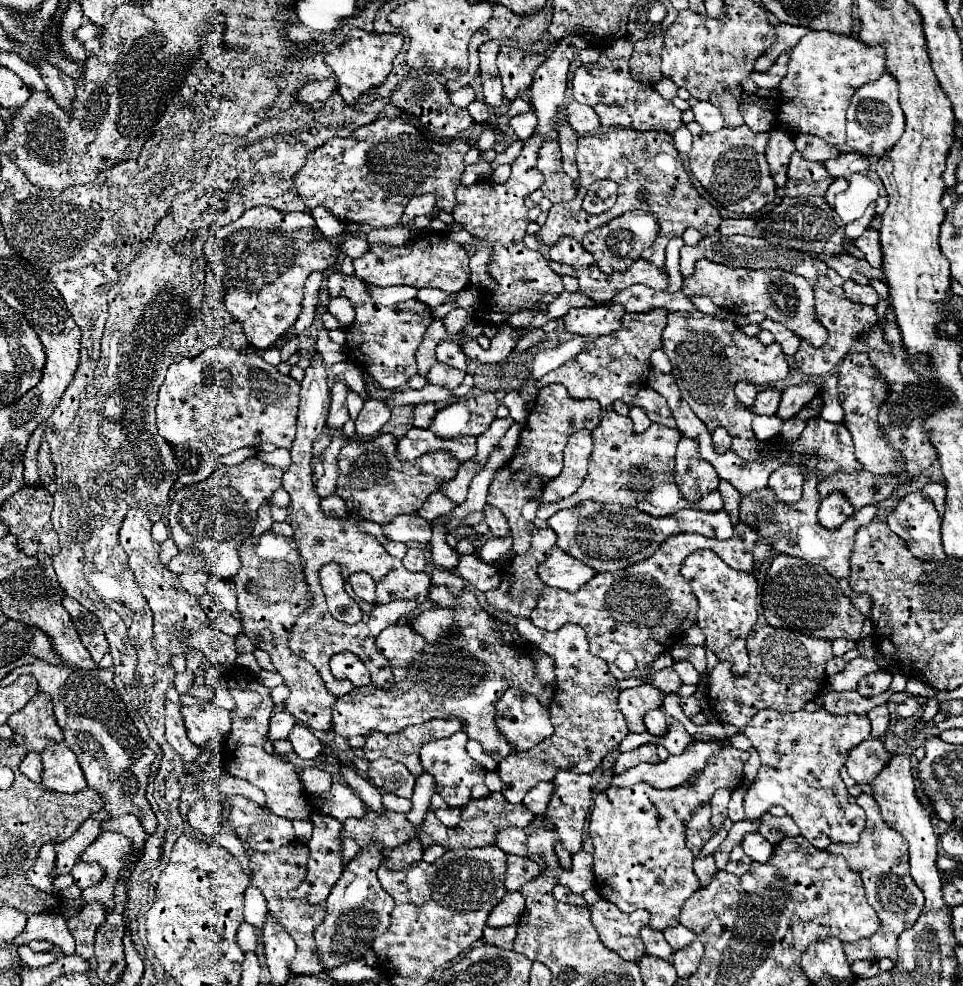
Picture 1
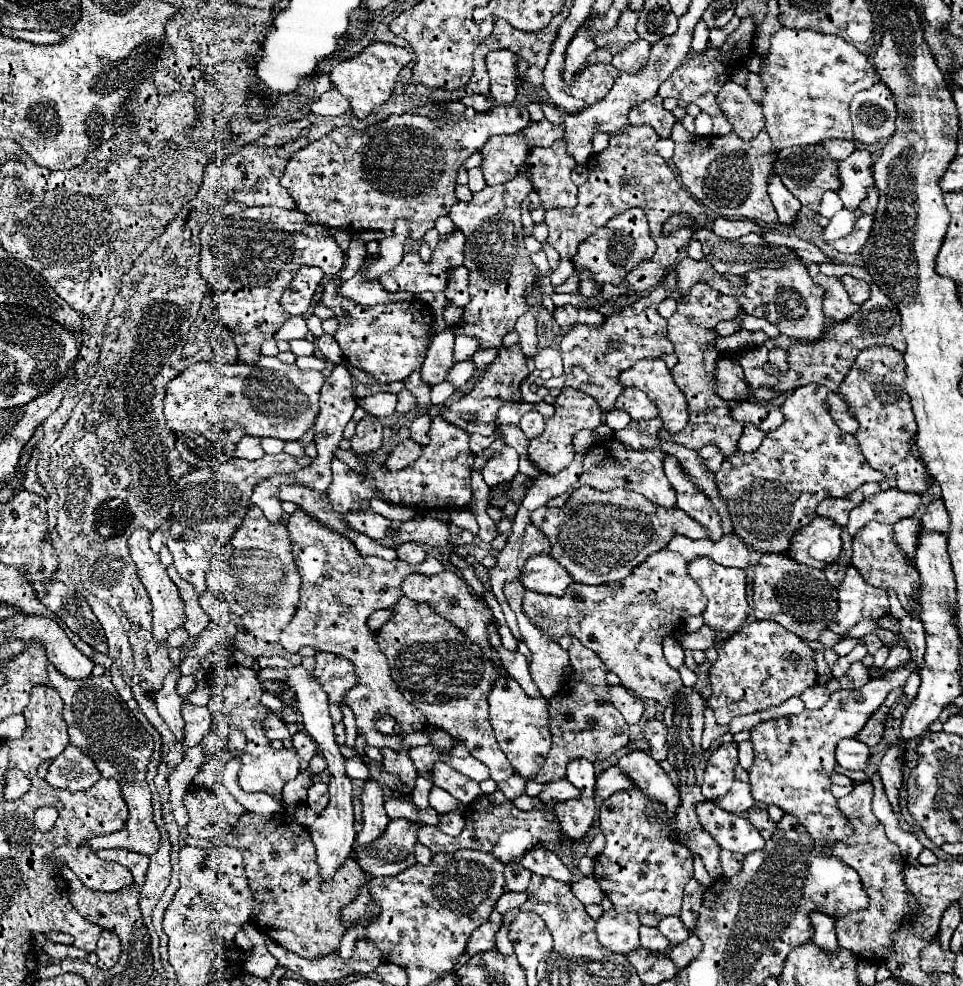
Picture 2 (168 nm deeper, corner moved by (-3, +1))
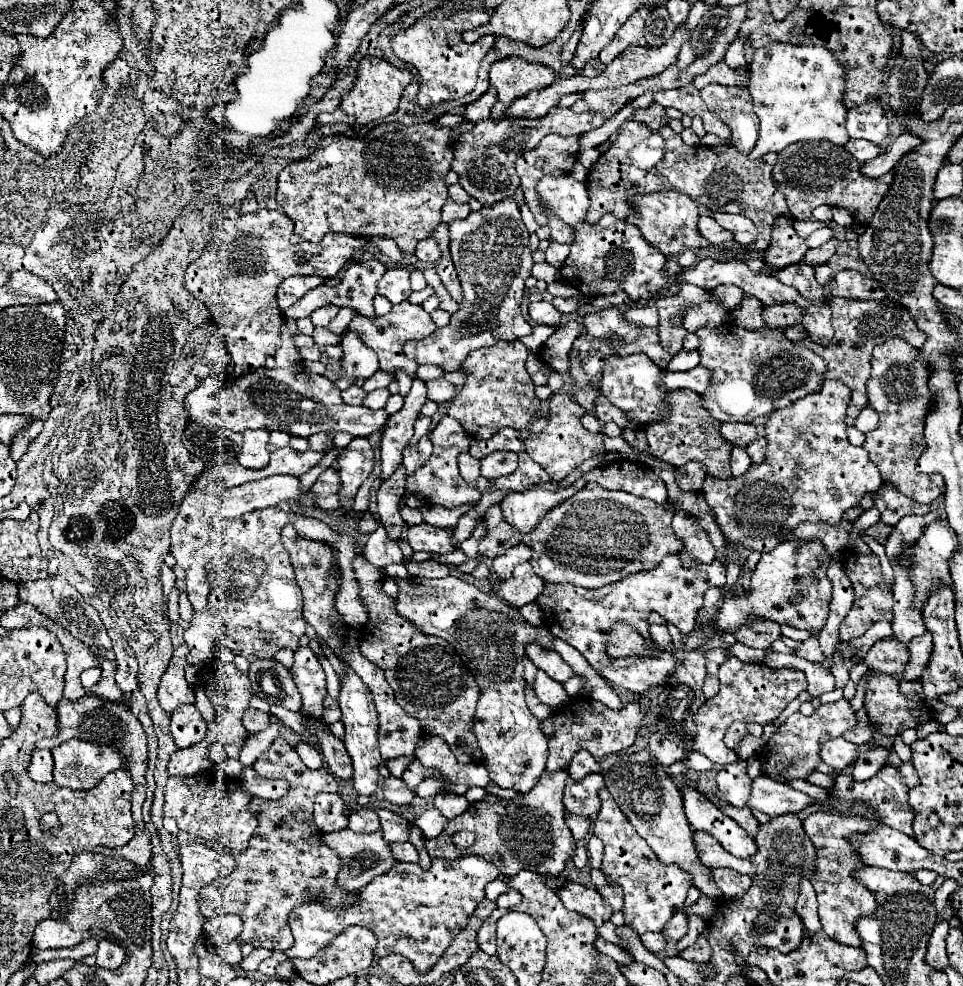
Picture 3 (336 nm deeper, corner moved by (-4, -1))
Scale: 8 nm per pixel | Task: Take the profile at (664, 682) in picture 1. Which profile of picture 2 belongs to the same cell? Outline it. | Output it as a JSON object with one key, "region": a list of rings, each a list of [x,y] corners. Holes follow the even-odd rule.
{"region":[[[735,534],[723,536],[717,542],[709,538],[691,540],[687,536],[673,536],[667,548],[649,556],[621,582],[599,586],[571,584],[565,596],[525,590],[523,612],[553,640],[565,634],[575,636],[621,678],[621,684],[627,690],[641,698],[657,700],[661,706],[669,706],[683,688],[683,682],[679,672],[673,670],[663,656],[663,640],[679,632],[687,618],[699,616],[707,606],[707,598],[687,574],[687,562],[697,556],[709,556],[715,562],[733,568],[747,568],[751,560],[747,544]]]}

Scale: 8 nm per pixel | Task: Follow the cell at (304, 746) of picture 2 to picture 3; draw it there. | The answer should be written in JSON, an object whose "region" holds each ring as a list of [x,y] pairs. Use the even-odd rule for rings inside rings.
{"region":[[[300,742],[300,744],[296,746],[296,752],[298,752],[300,760],[302,760],[310,770],[316,770],[316,768],[322,766],[322,756],[320,756],[320,752],[318,752],[316,748],[312,748],[310,744]]]}

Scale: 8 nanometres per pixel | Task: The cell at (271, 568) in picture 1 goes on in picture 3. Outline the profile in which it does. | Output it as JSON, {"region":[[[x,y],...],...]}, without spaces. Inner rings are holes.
{"region":[[[276,506],[244,514],[242,518],[220,520],[208,548],[212,550],[208,574],[214,576],[210,600],[212,610],[246,610],[246,620],[228,616],[226,632],[220,638],[220,644],[250,662],[270,658],[282,648],[296,650],[300,646],[298,638],[304,636],[300,588],[292,578],[288,552],[280,546],[280,530],[286,524],[288,514]]]}

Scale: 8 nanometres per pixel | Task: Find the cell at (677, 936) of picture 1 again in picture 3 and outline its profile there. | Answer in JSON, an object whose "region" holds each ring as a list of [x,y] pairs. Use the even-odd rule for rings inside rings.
{"region":[[[676,912],[670,918],[670,922],[664,926],[662,932],[664,932],[664,936],[668,936],[672,940],[680,940],[686,934],[686,930],[688,930],[688,916],[682,912]]]}

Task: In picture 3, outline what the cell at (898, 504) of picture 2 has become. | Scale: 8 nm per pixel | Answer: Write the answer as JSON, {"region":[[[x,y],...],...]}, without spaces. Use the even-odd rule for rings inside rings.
{"region":[[[826,380],[822,390],[816,394],[808,394],[800,398],[800,402],[794,402],[788,408],[774,410],[764,424],[764,438],[768,442],[766,446],[766,460],[764,464],[750,468],[740,478],[712,478],[708,476],[702,486],[704,500],[712,508],[718,526],[724,530],[732,542],[742,544],[748,550],[768,552],[776,548],[784,534],[788,534],[790,528],[798,526],[800,522],[840,522],[842,514],[860,502],[864,492],[876,492],[874,504],[882,514],[882,520],[890,526],[896,526],[900,518],[908,514],[928,514],[930,504],[914,502],[912,498],[906,498],[902,492],[898,492],[892,486],[882,486],[880,472],[872,462],[868,460],[868,452],[864,448],[852,446],[846,438],[846,408],[850,402],[850,388],[844,382],[838,380]]]}

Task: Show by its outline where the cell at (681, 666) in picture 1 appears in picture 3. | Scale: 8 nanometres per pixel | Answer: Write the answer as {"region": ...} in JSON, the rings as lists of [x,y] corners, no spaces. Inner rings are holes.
{"region":[[[654,624],[654,626],[648,628],[648,632],[650,632],[650,638],[652,638],[658,646],[670,646],[672,638],[670,638],[666,626],[662,626],[662,624]]]}

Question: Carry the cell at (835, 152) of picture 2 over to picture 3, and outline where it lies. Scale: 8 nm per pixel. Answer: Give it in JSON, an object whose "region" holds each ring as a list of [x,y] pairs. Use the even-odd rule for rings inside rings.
{"region":[[[848,140],[848,144],[844,146],[856,160],[860,162],[868,162],[872,158],[876,158],[880,154],[880,146],[874,144],[874,142],[868,142],[868,140]]]}

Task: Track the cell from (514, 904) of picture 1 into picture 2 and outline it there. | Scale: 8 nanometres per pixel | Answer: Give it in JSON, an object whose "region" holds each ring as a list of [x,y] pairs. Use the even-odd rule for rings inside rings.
{"region":[[[505,892],[505,894],[497,900],[495,910],[497,910],[499,914],[505,914],[505,912],[509,912],[509,910],[513,910],[513,908],[521,908],[525,902],[527,902],[527,892]]]}

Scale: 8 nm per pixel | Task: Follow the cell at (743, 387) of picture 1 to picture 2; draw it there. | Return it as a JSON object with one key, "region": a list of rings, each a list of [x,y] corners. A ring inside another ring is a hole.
{"region":[[[723,358],[717,362],[717,386],[719,386],[719,396],[723,396],[725,400],[733,402],[733,400],[745,400],[749,394],[749,382],[745,380],[743,368],[739,366],[737,360],[731,358]]]}

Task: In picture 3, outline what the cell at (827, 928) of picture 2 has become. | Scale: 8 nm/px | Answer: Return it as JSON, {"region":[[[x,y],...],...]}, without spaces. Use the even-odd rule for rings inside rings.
{"region":[[[802,878],[800,882],[800,894],[798,894],[798,900],[796,900],[796,914],[800,914],[804,926],[812,932],[818,932],[822,926],[820,926],[820,918],[818,918],[818,912],[816,912],[816,892],[812,890],[812,884],[808,878]]]}

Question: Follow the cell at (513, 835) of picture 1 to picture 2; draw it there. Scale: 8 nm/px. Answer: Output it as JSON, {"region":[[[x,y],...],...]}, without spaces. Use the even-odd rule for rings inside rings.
{"region":[[[537,844],[533,846],[531,850],[527,850],[521,858],[521,864],[531,870],[533,874],[539,874],[539,876],[549,876],[549,878],[555,878],[555,880],[561,880],[561,882],[567,882],[571,884],[571,872],[567,870],[567,866],[559,860],[559,856],[551,850],[547,850],[545,846]]]}

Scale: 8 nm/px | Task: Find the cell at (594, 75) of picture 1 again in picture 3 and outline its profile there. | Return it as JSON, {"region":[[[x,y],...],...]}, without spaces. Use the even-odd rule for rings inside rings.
{"region":[[[652,104],[648,110],[636,110],[634,118],[636,118],[636,122],[650,126],[652,132],[658,132],[660,126],[668,124],[668,116],[660,104]]]}

